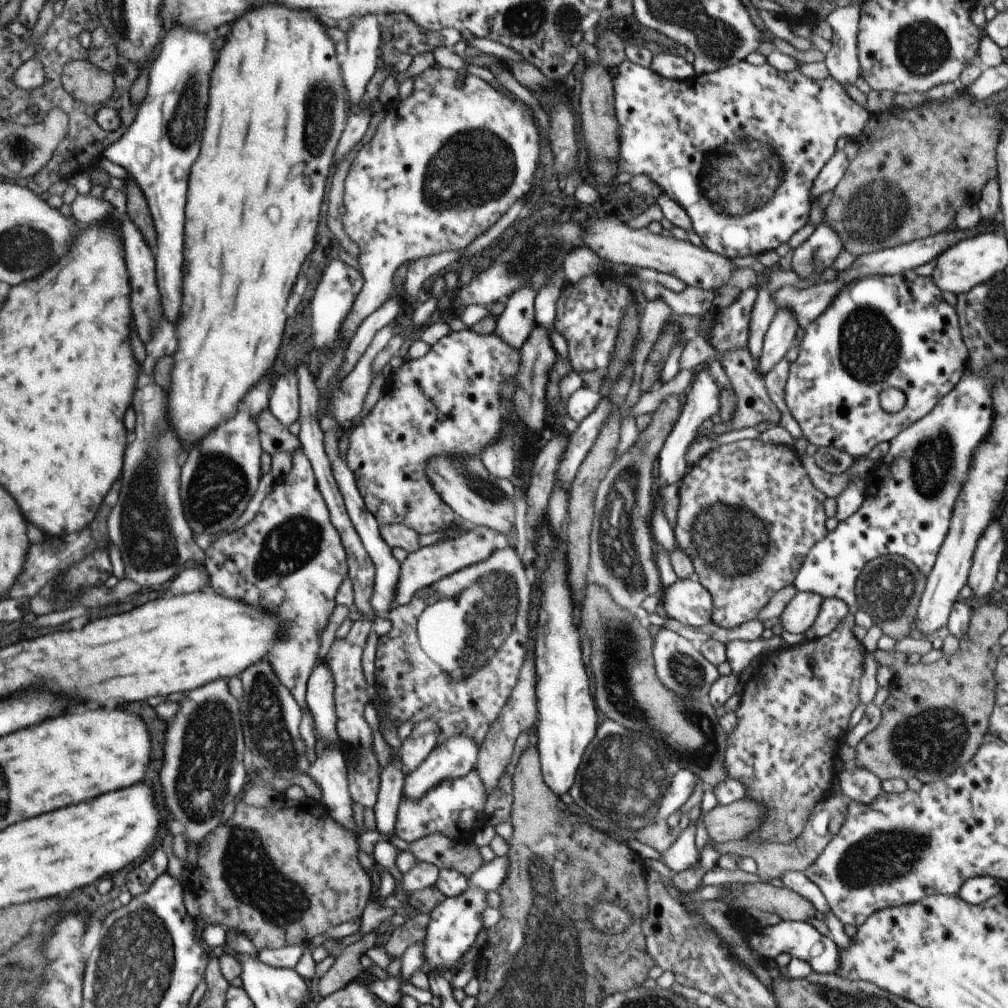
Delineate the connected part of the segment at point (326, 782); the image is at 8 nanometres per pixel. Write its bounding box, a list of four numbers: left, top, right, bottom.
[306,658,356,831]

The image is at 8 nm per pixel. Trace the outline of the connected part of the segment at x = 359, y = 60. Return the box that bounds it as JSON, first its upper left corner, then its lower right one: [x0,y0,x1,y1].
[342,13,381,105]

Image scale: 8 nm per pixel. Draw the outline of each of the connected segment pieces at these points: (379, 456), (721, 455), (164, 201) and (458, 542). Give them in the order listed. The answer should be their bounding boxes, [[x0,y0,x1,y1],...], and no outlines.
[[347,328,521,534],[672,439,825,629],[102,44,215,324],[394,525,496,606]]

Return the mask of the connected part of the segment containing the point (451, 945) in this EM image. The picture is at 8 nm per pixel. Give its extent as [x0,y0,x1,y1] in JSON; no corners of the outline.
[421,887,487,974]

